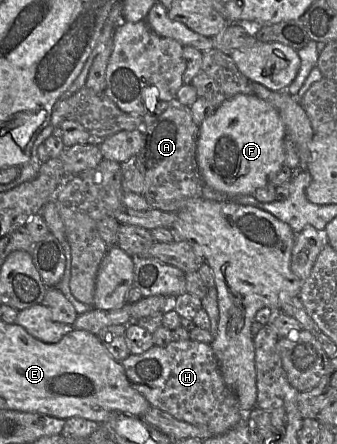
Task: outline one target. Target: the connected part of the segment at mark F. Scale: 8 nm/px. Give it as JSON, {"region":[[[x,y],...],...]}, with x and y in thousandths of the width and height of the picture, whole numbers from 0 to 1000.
{"region":[[[727,212],[668,225],[591,282],[582,354],[605,414],[682,444],[751,439],[843,372],[846,309],[828,255],[786,225]]]}

